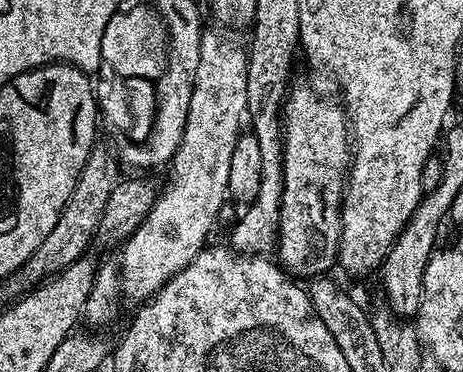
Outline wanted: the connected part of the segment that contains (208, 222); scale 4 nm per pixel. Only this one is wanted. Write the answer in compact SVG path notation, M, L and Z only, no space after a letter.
M218 27L211 28L202 33L199 38L199 61L197 62L197 70L193 78L193 90L189 98L189 110L187 111L187 121L185 122L185 130L183 137L179 143L179 148L175 151L175 155L169 161L169 169L171 168L171 177L167 180L167 189L160 191L155 198L155 205L149 210L149 214L141 222L141 226L133 235L127 237L125 243L122 245L123 257L118 257L117 263L119 265L119 287L122 295L127 296L131 300L139 300L138 302L146 302L155 295L159 289L164 288L173 277L181 270L185 270L185 266L189 266L189 262L193 262L193 258L197 258L197 254L202 252L205 245L208 243L207 235L215 228L215 219L219 216L219 211L223 208L223 203L228 203L229 193L227 187L229 186L229 162L233 159L233 146L237 142L237 138L241 135L241 127L239 123L244 123L247 116L247 54L248 49L238 40L235 35L227 30L220 30Z

